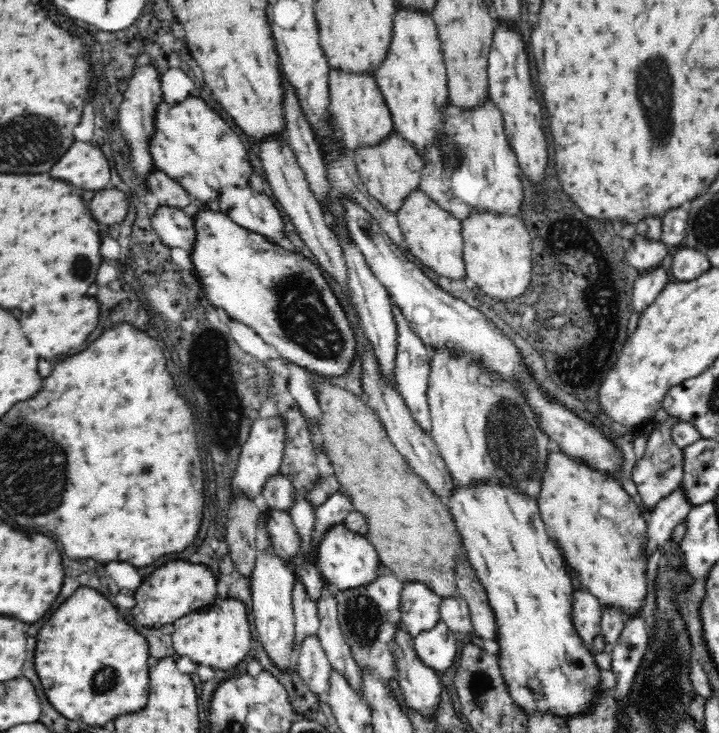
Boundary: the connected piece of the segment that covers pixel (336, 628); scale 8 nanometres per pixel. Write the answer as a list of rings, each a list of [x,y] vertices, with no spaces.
[[[322,575],[322,579],[324,579],[324,583],[326,583],[326,586],[324,586],[324,592],[322,592],[322,596],[320,596],[320,600],[317,601],[317,611],[320,617],[320,624],[319,624],[320,628],[318,629],[317,636],[319,637],[319,641],[322,643],[322,648],[325,650],[326,656],[328,657],[328,660],[332,666],[332,669],[338,671],[338,673],[340,673],[340,675],[342,675],[342,677],[344,677],[349,682],[349,684],[351,684],[351,687],[356,691],[356,694],[359,694],[362,699],[365,699],[364,691],[362,691],[361,669],[358,667],[358,665],[356,664],[356,661],[353,659],[352,653],[350,652],[350,647],[348,646],[348,644],[346,644],[346,641],[344,640],[344,637],[342,636],[342,631],[340,630],[340,625],[338,620],[338,611],[337,611],[337,596],[339,594],[339,590],[338,588],[335,587],[334,584],[330,584],[327,580],[325,580],[325,578],[323,578],[323,575]]]

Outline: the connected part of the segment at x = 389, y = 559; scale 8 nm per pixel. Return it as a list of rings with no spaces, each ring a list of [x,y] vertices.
[[[329,380],[317,382],[314,391],[322,411],[322,418],[317,425],[322,434],[323,453],[334,466],[333,474],[339,480],[340,491],[351,498],[353,510],[358,510],[365,516],[368,532],[364,536],[374,545],[378,558],[403,583],[421,582],[438,596],[458,596],[453,568],[457,563],[459,552],[464,551],[464,547],[460,544],[462,540],[449,507],[442,504],[429,486],[408,465],[406,459],[398,453],[378,416],[372,408],[364,404],[360,396],[340,386],[334,386]]]

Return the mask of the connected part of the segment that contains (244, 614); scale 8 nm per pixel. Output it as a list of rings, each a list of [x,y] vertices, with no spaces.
[[[217,595],[216,600],[210,606],[206,606],[204,610],[196,610],[196,612],[192,612],[192,614],[183,616],[173,622],[174,633],[171,634],[171,639],[175,654],[178,657],[187,656],[194,664],[210,666],[214,670],[224,670],[226,672],[236,668],[244,660],[244,656],[250,652],[251,642],[254,638],[255,632],[248,620],[250,615],[242,600],[230,598],[229,596],[221,599]]]

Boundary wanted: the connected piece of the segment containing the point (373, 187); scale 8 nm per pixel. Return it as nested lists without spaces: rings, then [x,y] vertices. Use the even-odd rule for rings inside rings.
[[[395,130],[388,138],[374,146],[354,150],[354,162],[363,186],[384,208],[397,214],[404,198],[419,188],[424,161],[417,150]]]

